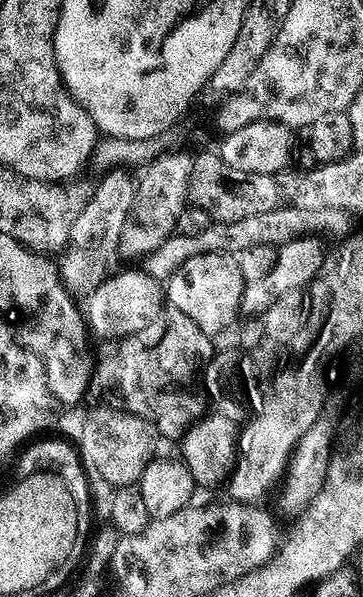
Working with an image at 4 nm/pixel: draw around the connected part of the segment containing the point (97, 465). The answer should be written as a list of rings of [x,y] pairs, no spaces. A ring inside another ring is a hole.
[[[116,407],[93,408],[83,419],[83,428],[79,431],[77,442],[84,464],[94,474],[96,471],[111,489],[138,484],[145,465],[157,451],[157,435],[151,424],[132,411]]]

